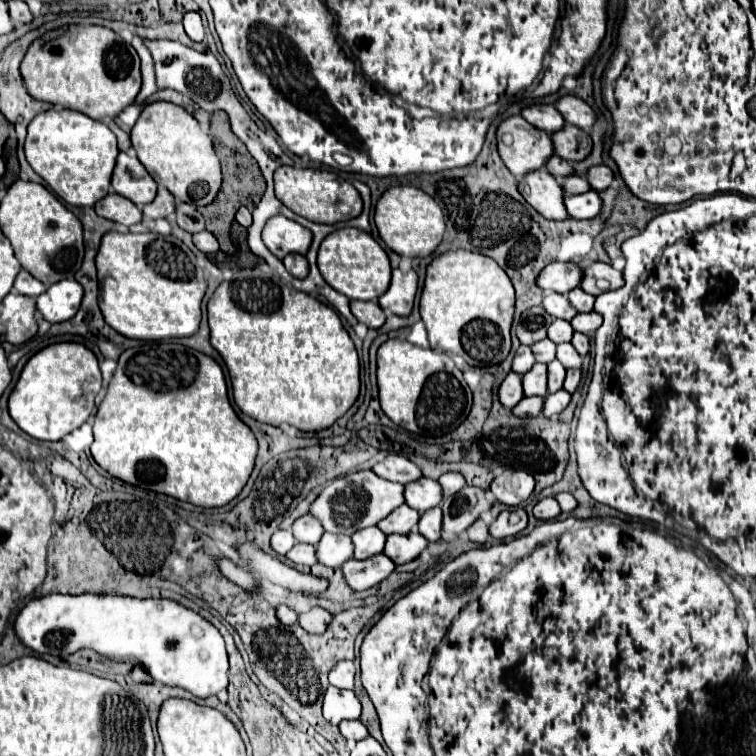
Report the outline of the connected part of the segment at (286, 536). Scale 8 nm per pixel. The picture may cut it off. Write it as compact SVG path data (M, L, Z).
M275 531L275 535L271 537L271 547L279 555L285 555L293 545L295 545L295 541L293 541L293 535L289 531Z

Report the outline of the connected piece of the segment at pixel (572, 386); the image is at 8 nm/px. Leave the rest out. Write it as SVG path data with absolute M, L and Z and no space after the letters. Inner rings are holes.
M569 369L567 377L565 377L565 383L563 383L563 389L567 389L569 393L573 393L577 389L579 381L581 381L581 369Z

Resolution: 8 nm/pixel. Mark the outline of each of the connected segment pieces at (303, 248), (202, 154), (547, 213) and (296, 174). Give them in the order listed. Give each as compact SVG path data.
M283 215L271 217L263 229L263 241L277 259L283 259L289 253L305 255L311 245L311 237L309 229Z
M169 101L145 105L131 129L131 145L147 173L173 197L191 205L207 205L221 187L221 167L213 151L211 137L199 127L197 119L183 107Z
M543 167L537 171L527 173L519 183L519 193L525 197L525 201L535 207L543 217L547 219L569 219L563 205L563 189L561 183L549 175Z
M283 165L275 171L275 195L287 209L315 223L349 221L361 213L361 197L357 189L327 169L297 169Z

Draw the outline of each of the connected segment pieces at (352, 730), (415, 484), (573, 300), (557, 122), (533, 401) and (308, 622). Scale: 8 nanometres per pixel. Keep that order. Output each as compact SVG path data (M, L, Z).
M357 719L357 721L341 721L339 723L339 729L341 729L341 735L343 737L347 737L347 739L355 739L355 741L359 741L359 739L365 739L369 733L367 733L367 729L365 729L365 725Z
M421 477L405 485L405 503L419 513L441 503L441 485L433 479Z
M579 287L577 289L573 289L573 291L569 291L569 303L577 309L577 313L589 313L589 311L593 311L593 301L595 301L595 297L593 295L587 295L585 291L581 291Z
M533 103L529 107L523 107L521 117L529 121L533 127L543 129L547 133L555 133L565 125L561 113L553 105L543 105L543 103Z
M523 397L511 411L515 417L537 417L541 413L543 397Z
M313 607L305 613L299 613L297 625L303 627L307 633L323 633L331 621L331 613L323 607Z

